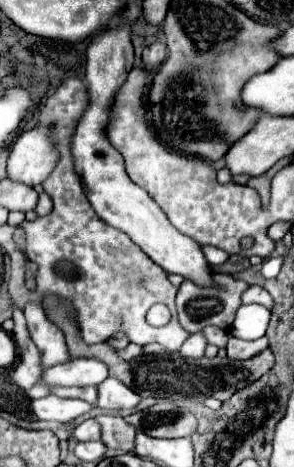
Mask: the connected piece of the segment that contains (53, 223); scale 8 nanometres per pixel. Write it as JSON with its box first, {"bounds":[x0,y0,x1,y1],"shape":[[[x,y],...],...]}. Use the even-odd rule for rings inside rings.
{"bounds":[21,78,189,352],"shape":[[[67,78],[61,82],[55,94],[47,98],[39,116],[39,124],[55,126],[53,136],[61,154],[59,164],[43,182],[43,190],[53,200],[51,214],[21,224],[21,228],[25,230],[26,254],[31,262],[39,266],[39,276],[45,276],[45,284],[51,284],[47,290],[39,290],[39,294],[57,294],[73,302],[81,336],[87,344],[105,342],[121,330],[135,344],[145,346],[157,342],[165,350],[177,352],[189,336],[177,324],[177,288],[167,280],[167,272],[153,260],[149,260],[149,256],[125,232],[111,228],[95,214],[81,190],[81,178],[75,174],[71,160],[71,136],[75,134],[75,124],[79,124],[79,116],[83,116],[85,110],[87,86],[81,78]],[[63,260],[69,260],[73,264],[71,276],[63,276],[55,270],[55,266]],[[157,302],[163,302],[171,310],[171,322],[163,328],[153,328],[145,322],[147,310]]]}

